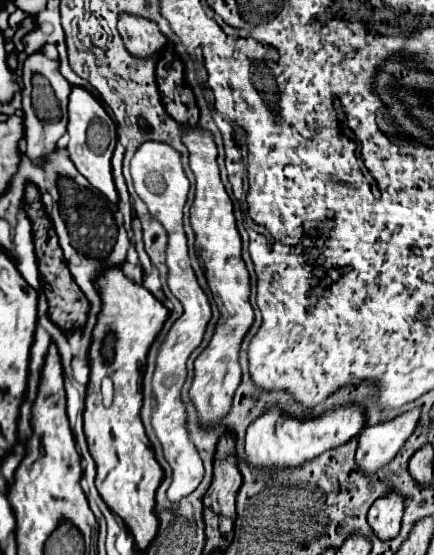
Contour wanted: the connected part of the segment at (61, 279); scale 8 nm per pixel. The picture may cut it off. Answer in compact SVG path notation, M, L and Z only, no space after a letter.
M27 184L25 188L25 206L27 206L27 216L33 226L33 244L35 244L35 254L37 254L37 266L39 266L39 280L41 280L41 290L47 296L49 302L49 318L61 328L61 330L71 330L71 328L81 328L87 320L87 298L83 298L83 292L79 286L75 286L75 280L71 278L61 246L57 242L57 234L53 230L53 224L45 212L45 206L41 202L39 188L35 184Z

